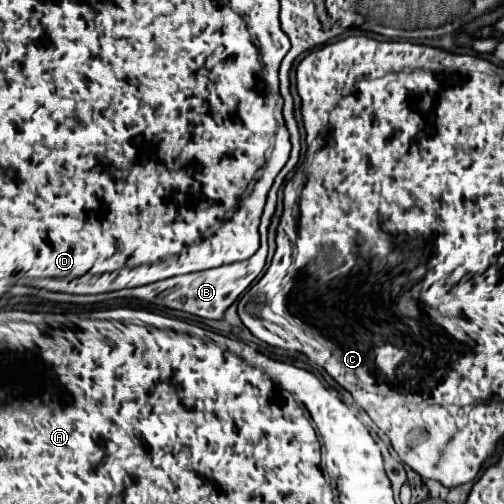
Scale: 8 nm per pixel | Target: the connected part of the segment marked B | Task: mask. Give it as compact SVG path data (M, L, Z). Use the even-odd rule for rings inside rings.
M289 162L281 174L277 176L273 188L269 190L267 196L267 206L263 210L263 218L261 218L261 226L259 226L259 234L261 234L261 246L259 250L247 258L247 262L235 262L231 266L219 266L219 268L211 268L211 270L203 270L203 272L193 272L193 274L183 274L179 278L167 278L161 282L153 282L147 286L137 286L137 288L127 288L121 290L119 296L121 298L139 298L157 306L167 306L173 310L183 310L201 318L211 318L211 320L221 320L225 310L261 276L263 268L265 268L265 260L267 260L267 228L271 224L271 218L275 214L275 204L277 204L277 190L283 184L287 172L295 166L295 162Z

